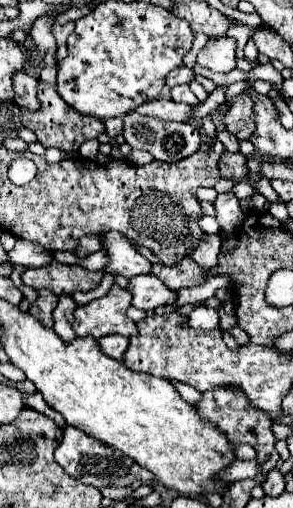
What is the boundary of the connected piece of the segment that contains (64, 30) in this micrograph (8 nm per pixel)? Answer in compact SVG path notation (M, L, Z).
M73 23L53 27L53 35L55 35L55 41L57 41L57 53L55 53L57 63L63 61L65 55L67 55L67 37L71 35L71 31L73 31Z

